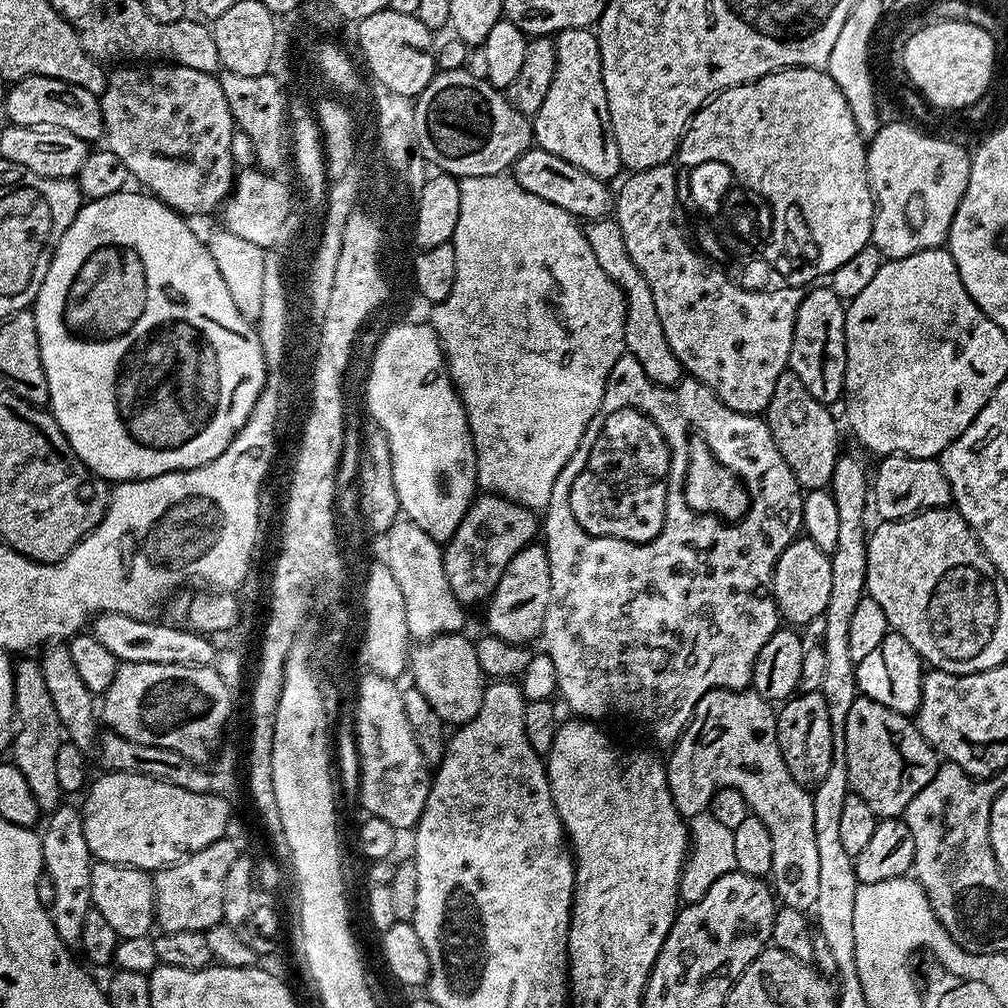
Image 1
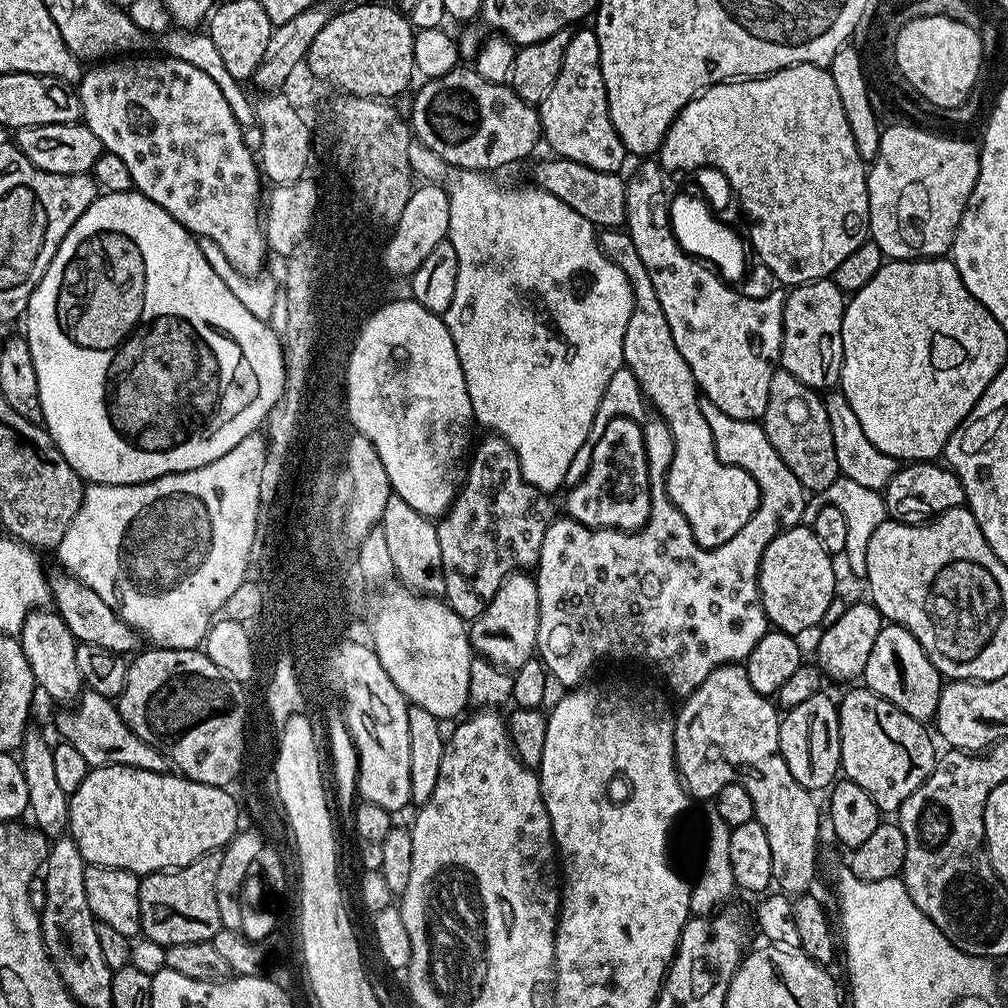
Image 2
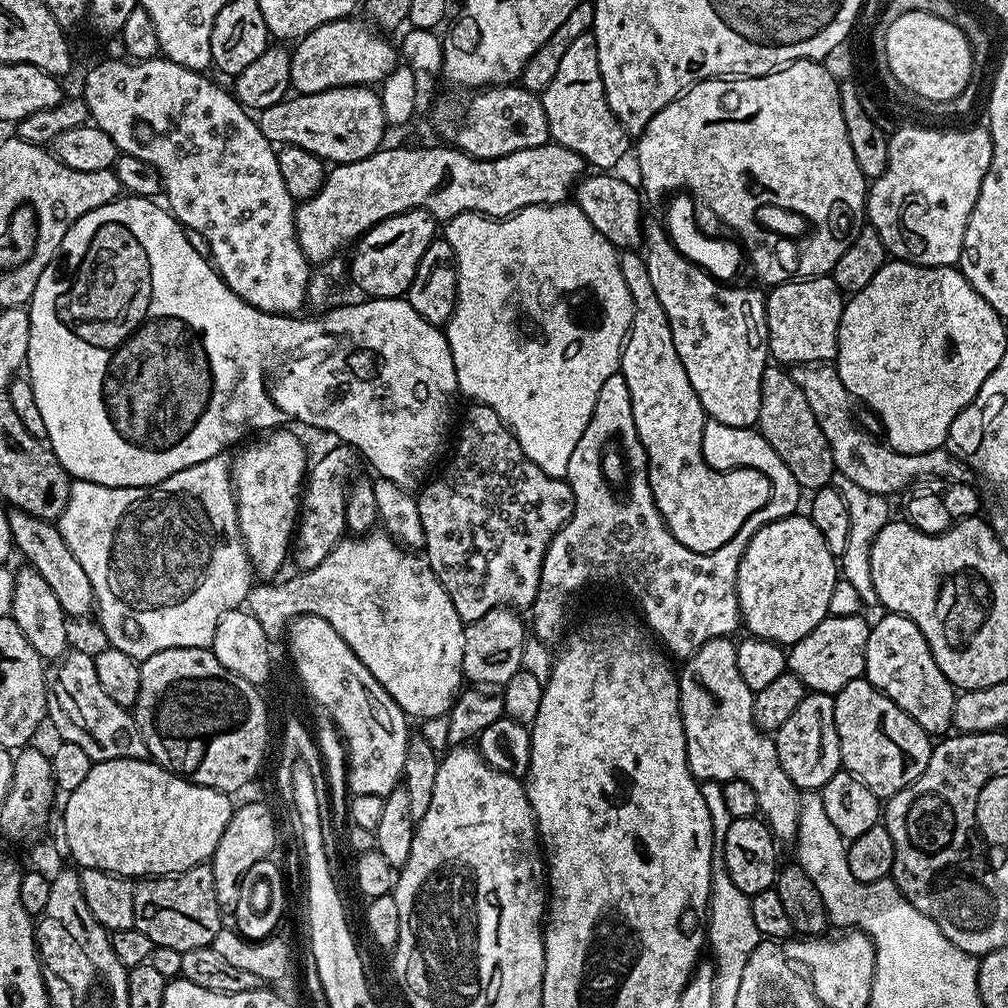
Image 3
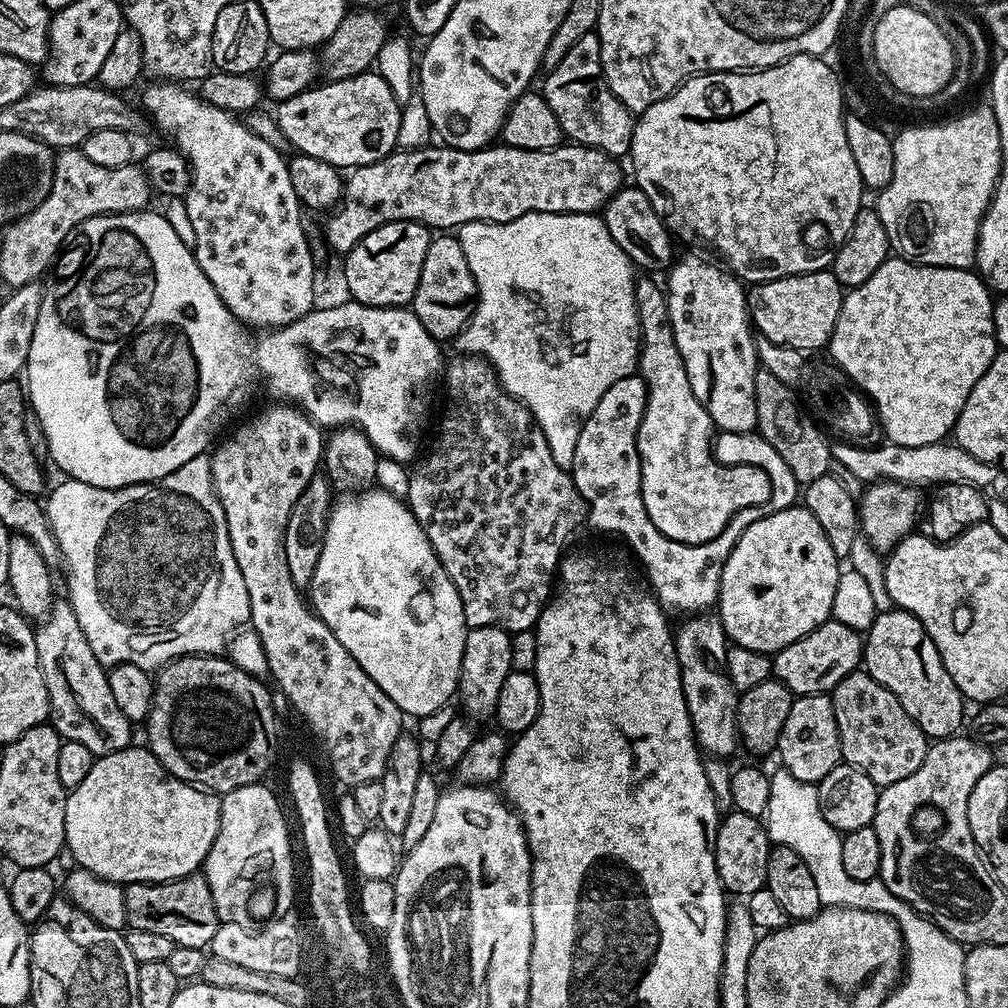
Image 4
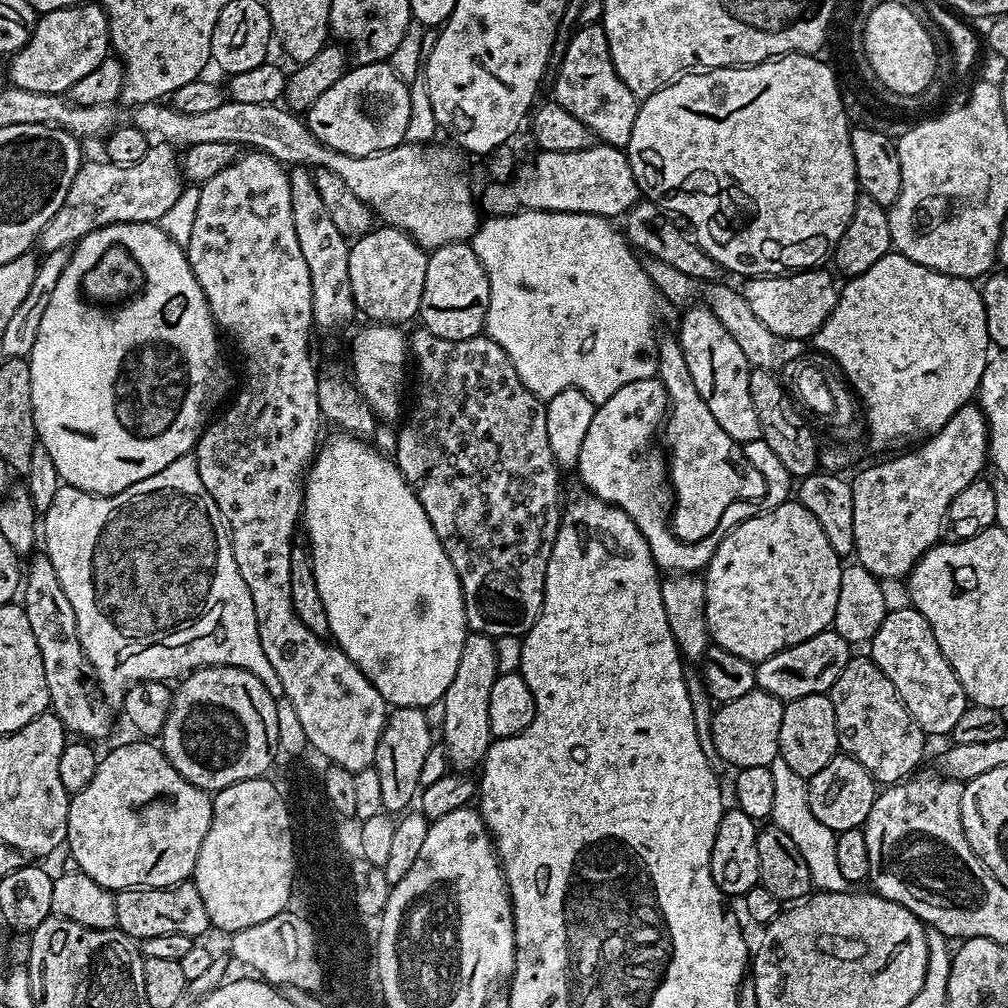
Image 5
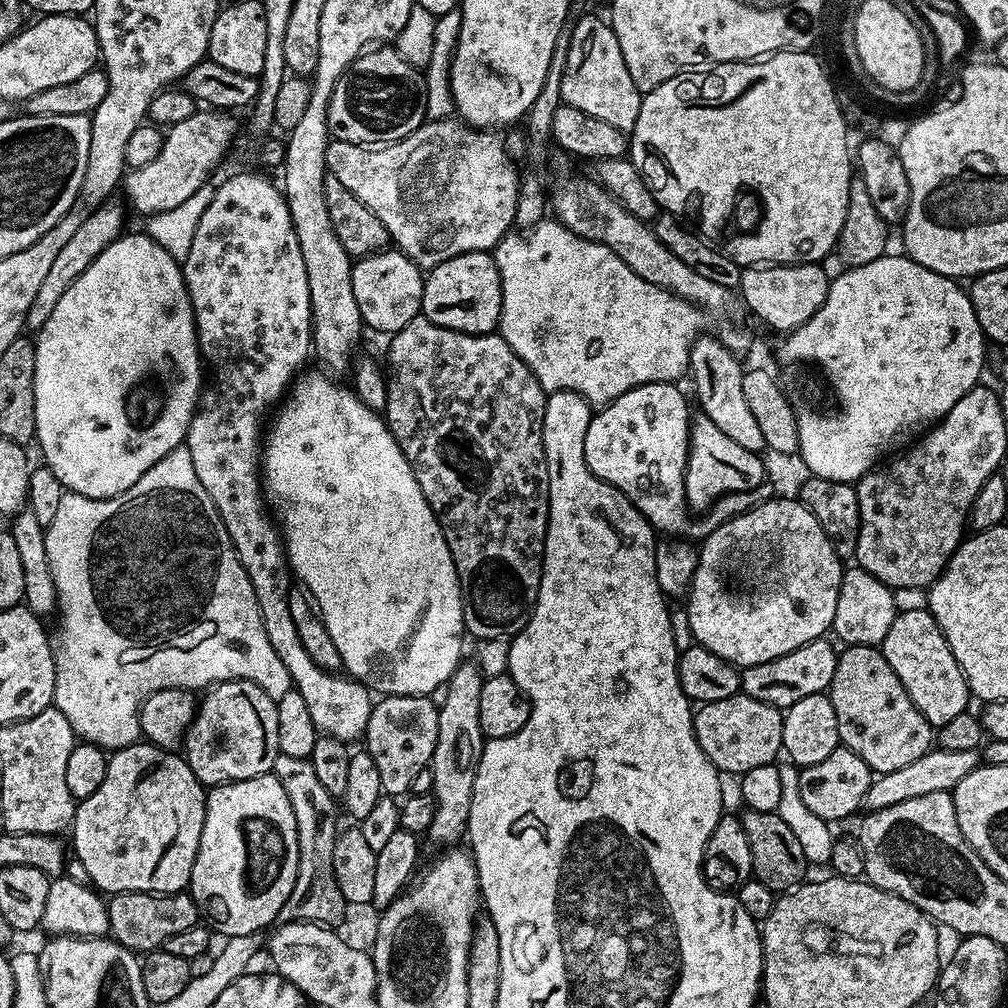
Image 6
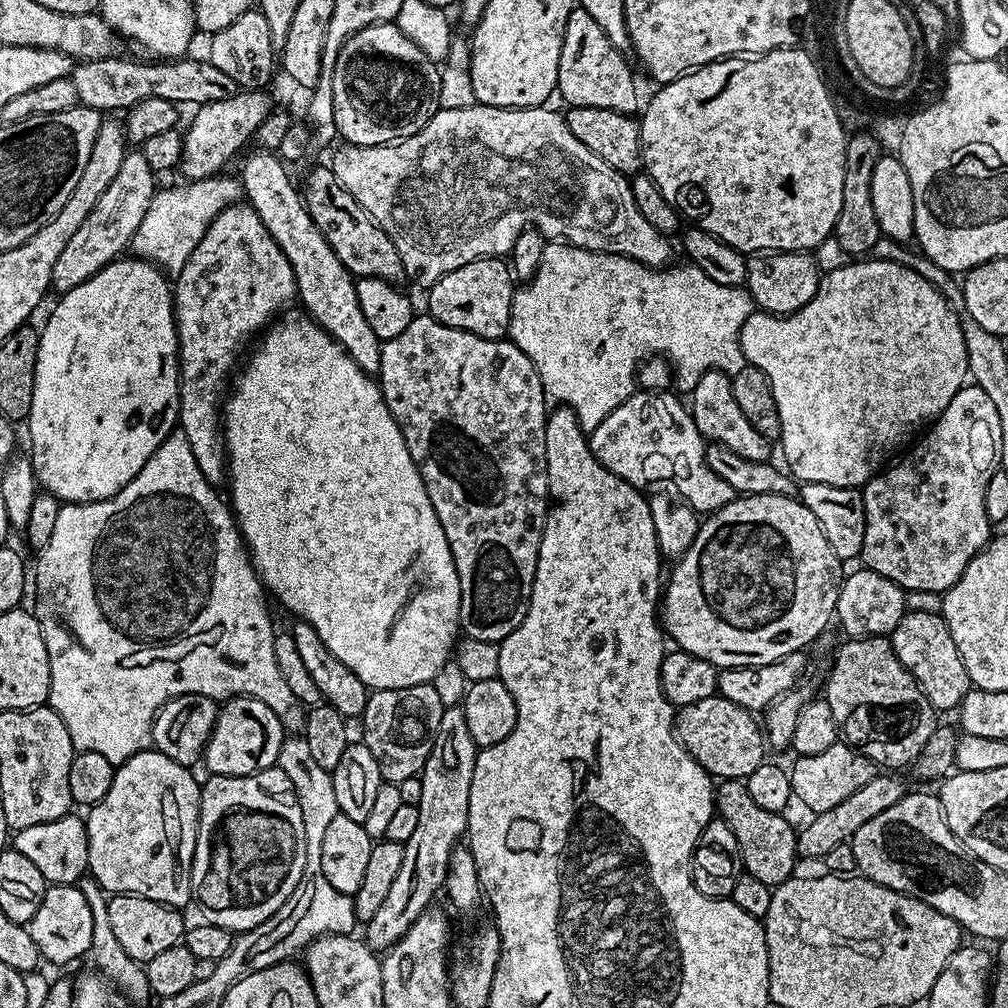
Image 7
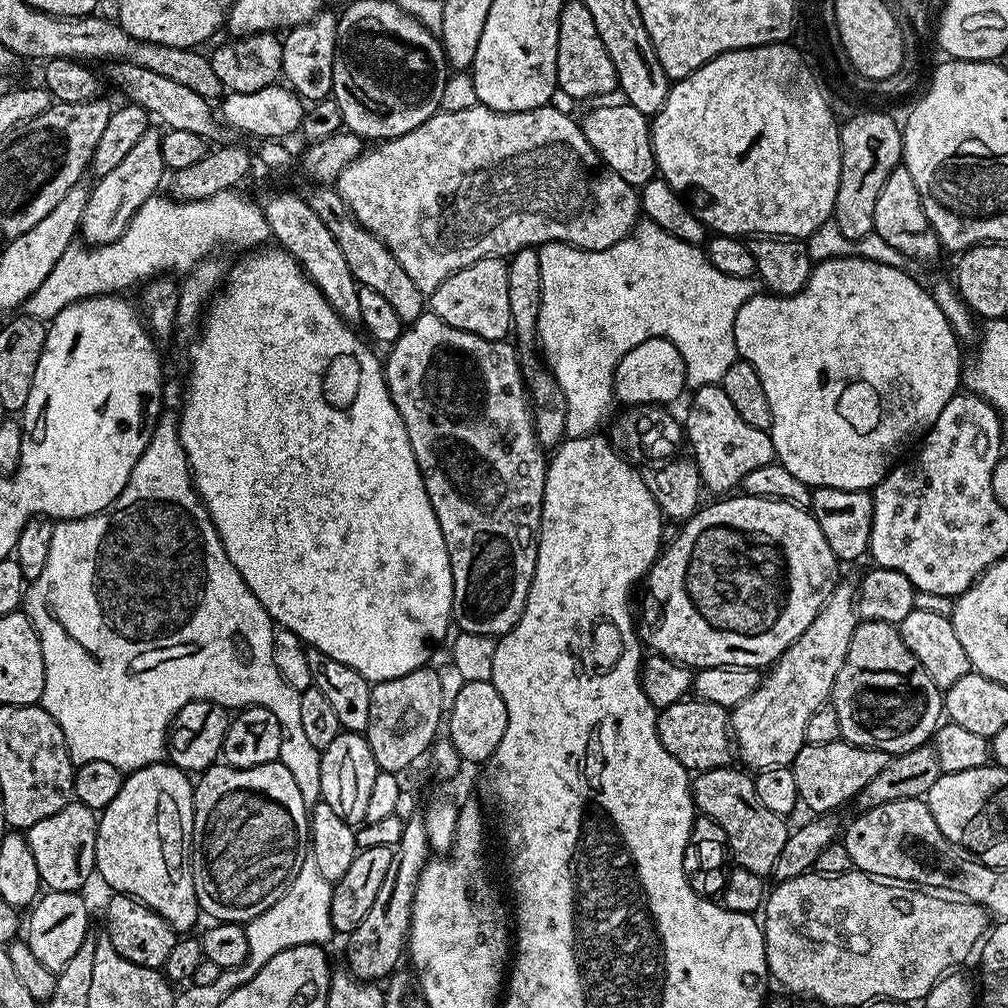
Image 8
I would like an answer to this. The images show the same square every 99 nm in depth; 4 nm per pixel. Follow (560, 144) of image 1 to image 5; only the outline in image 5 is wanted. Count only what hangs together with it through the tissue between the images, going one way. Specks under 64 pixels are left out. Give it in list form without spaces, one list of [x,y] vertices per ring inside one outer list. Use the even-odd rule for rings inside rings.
[[[603,23],[580,24],[571,33],[566,52],[559,57],[558,64],[560,69],[556,72],[556,85],[552,88],[556,95],[553,96],[555,103],[570,110],[578,122],[592,131],[597,141],[612,148],[627,149],[640,105],[638,97],[628,89],[626,82],[618,78],[618,70],[614,70]]]

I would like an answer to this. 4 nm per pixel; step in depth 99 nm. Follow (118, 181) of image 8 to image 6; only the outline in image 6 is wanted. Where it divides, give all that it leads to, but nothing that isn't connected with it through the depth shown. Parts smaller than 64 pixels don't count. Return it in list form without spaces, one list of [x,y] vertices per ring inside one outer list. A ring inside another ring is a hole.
[[[105,202],[99,208],[95,208],[86,218],[86,222],[78,226],[78,234],[74,234],[74,238],[70,238],[70,242],[66,242],[66,247],[59,252],[58,258],[54,258],[46,278],[42,278],[42,287],[38,289],[34,302],[30,302],[30,310],[26,314],[26,328],[29,333],[39,333],[46,318],[50,318],[54,306],[58,306],[58,298],[62,298],[62,294],[70,290],[78,274],[82,274],[82,270],[86,270],[86,266],[90,266],[90,262],[94,262],[94,258],[98,258],[98,254],[102,254],[102,250],[106,250],[106,246],[110,246],[110,242],[114,242],[125,231],[125,205],[112,203]]]

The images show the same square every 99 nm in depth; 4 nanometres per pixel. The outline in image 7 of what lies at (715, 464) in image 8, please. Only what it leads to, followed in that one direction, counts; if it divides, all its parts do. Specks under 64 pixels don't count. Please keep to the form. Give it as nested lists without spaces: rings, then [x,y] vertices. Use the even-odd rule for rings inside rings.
[[[714,371],[702,374],[702,378],[698,378],[698,386],[694,386],[694,390],[690,394],[690,411],[698,430],[704,435],[705,441],[721,444],[726,450],[734,450],[734,454],[742,454],[742,458],[746,458],[750,462],[773,459],[773,441],[762,438],[762,434],[758,434],[758,430],[754,430],[754,426],[750,426],[746,414],[742,414],[742,409],[734,399],[731,376],[724,372]]]

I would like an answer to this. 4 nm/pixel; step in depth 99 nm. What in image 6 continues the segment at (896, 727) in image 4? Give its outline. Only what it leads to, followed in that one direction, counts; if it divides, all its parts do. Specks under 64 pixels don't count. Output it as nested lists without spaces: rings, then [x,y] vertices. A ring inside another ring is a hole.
[[[845,647],[837,655],[834,678],[826,694],[832,700],[834,714],[838,714],[841,745],[858,754],[873,773],[902,770],[902,766],[922,758],[933,747],[932,725],[922,718],[918,706],[910,702],[906,686],[898,682],[898,674],[890,670],[890,662],[886,662],[879,647]]]

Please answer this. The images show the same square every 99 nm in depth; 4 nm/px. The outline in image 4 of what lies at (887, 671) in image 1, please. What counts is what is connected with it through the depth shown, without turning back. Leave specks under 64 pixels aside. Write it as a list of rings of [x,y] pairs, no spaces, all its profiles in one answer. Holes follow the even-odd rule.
[[[899,610],[879,613],[866,631],[862,664],[877,682],[898,698],[902,710],[910,714],[925,736],[943,738],[961,731],[960,723],[966,720],[966,701],[958,686],[954,686],[954,678],[950,678],[930,634],[926,634],[914,614]]]

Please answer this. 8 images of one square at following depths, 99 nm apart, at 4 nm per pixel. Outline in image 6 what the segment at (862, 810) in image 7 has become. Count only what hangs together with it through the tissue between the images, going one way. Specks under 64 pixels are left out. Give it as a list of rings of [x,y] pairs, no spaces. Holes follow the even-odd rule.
[[[937,747],[922,754],[915,762],[909,762],[902,766],[902,770],[890,770],[879,773],[873,779],[870,790],[866,794],[863,807],[868,812],[886,810],[886,806],[898,806],[898,802],[906,802],[906,798],[922,798],[922,794],[934,794],[935,792],[951,792],[976,768],[981,767],[982,756],[977,750],[942,749]]]

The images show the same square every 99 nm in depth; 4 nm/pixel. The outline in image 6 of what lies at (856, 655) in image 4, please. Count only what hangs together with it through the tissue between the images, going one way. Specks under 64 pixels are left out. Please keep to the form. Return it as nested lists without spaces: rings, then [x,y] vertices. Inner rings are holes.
[[[828,638],[811,640],[806,642],[806,646],[798,646],[798,650],[790,650],[790,654],[782,654],[770,662],[758,662],[743,669],[740,674],[740,691],[750,698],[758,698],[758,702],[786,710],[801,698],[810,698],[810,694],[827,693],[834,678],[837,655],[838,648]]]

